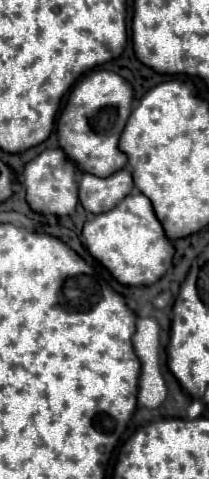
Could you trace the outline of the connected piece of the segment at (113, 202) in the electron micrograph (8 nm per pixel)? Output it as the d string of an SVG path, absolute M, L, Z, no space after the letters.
M120 169L110 177L84 173L78 183L78 199L88 213L106 213L116 207L134 189L128 169Z

